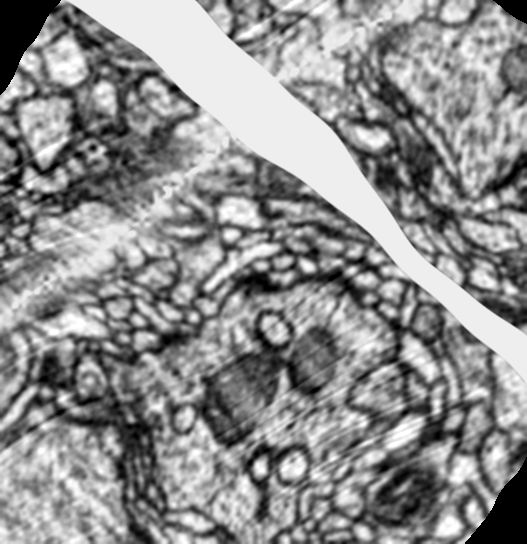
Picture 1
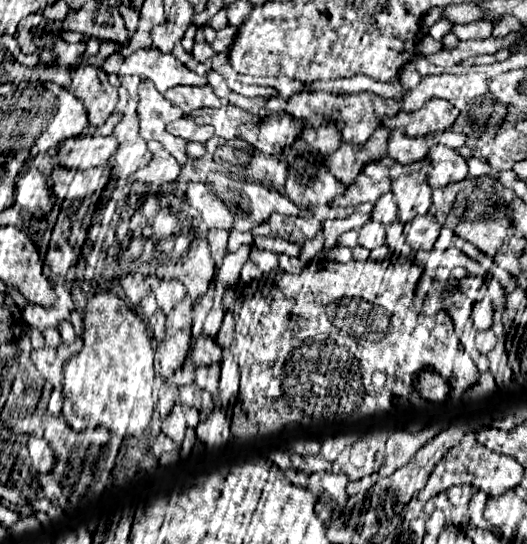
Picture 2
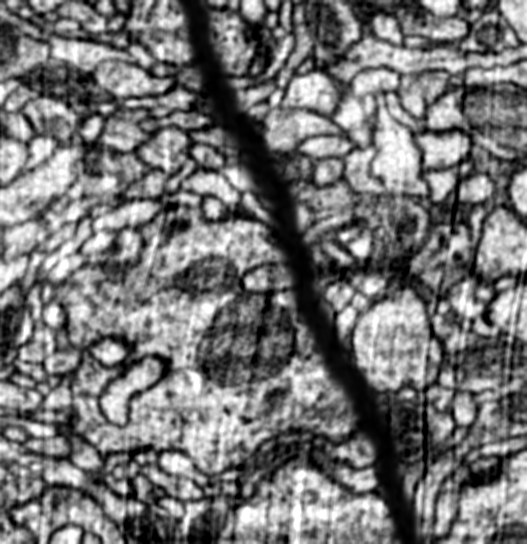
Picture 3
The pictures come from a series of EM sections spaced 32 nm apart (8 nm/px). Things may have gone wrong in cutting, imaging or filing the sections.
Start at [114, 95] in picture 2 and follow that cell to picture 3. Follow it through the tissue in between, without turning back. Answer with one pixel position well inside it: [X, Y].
[419, 90]

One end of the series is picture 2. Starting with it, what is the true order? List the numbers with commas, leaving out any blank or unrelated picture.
2, 1, 3

